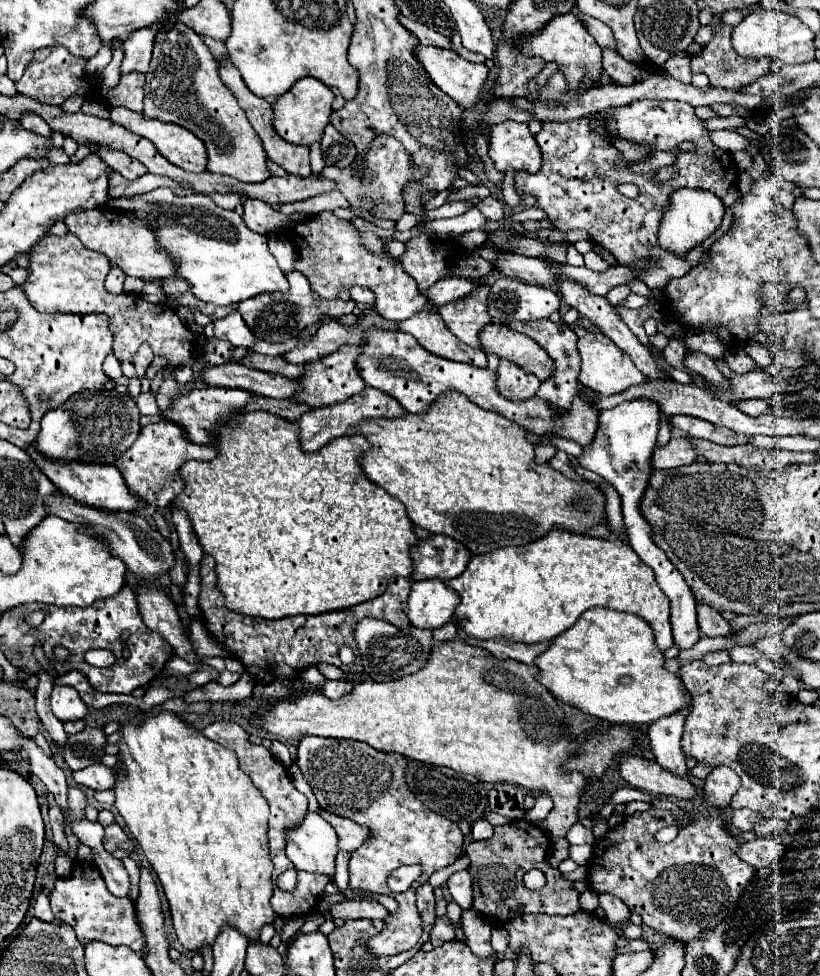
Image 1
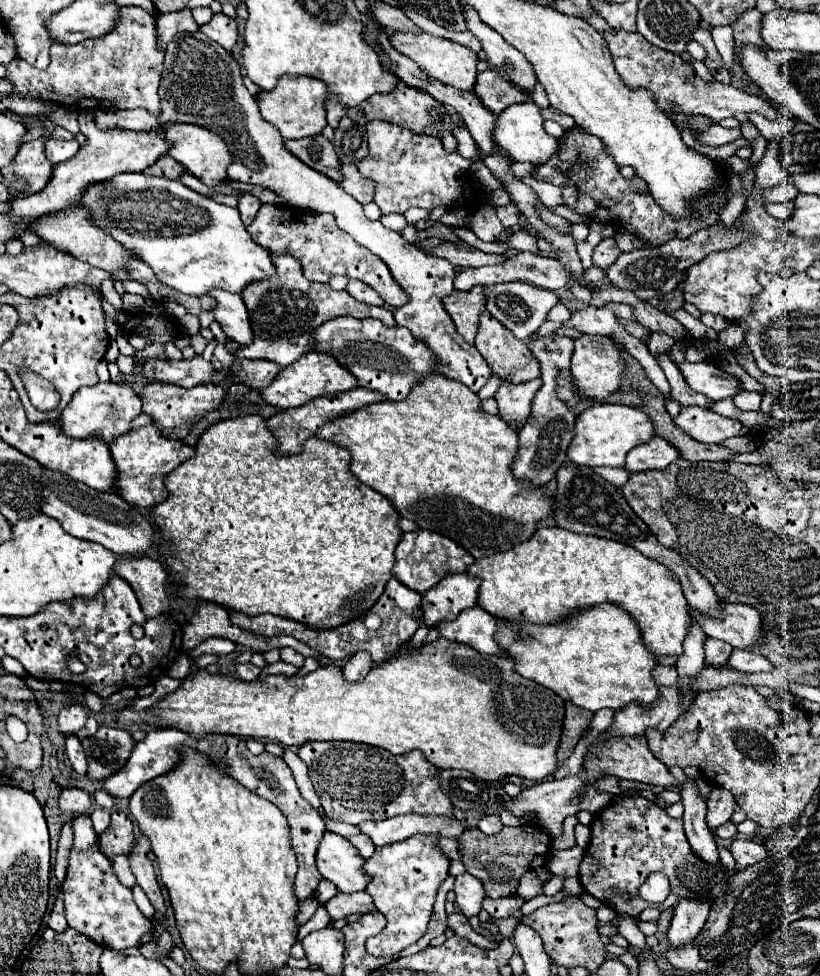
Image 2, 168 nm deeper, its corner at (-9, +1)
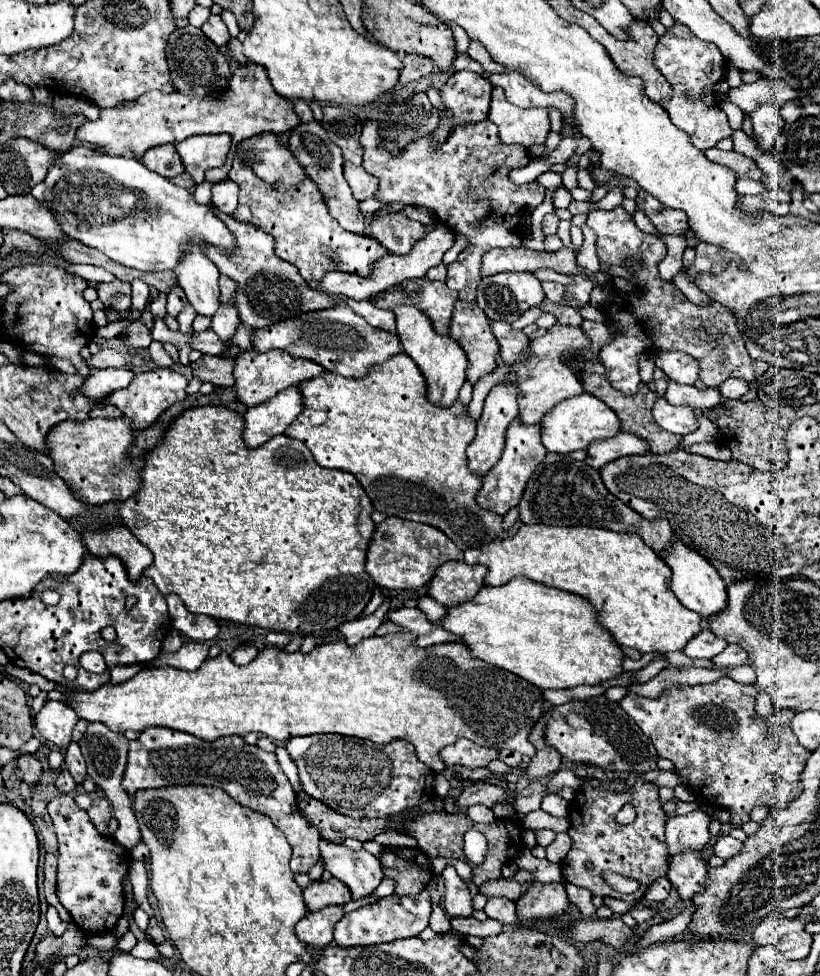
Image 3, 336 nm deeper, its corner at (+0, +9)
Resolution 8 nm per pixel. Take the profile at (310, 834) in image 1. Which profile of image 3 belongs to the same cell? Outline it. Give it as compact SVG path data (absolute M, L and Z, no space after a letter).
M320 840L320 860L334 878L352 890L354 900L372 894L382 882L380 862L366 850L350 850L344 844Z

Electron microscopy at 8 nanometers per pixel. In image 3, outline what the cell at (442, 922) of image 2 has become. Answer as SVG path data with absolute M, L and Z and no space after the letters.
M430 888L422 890L416 896L408 898L382 898L374 904L362 906L350 914L346 914L334 928L334 942L340 948L354 948L354 946L372 946L382 942L394 942L400 938L412 938L418 936L424 928L428 928L432 914L432 902L430 902Z

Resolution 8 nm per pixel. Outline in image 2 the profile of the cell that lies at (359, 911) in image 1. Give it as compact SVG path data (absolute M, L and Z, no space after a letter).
M337 892L327 904L325 904L329 916L333 920L345 918L349 914L367 914L371 910L375 910L373 906L373 898L367 892L355 892L355 894L343 894Z

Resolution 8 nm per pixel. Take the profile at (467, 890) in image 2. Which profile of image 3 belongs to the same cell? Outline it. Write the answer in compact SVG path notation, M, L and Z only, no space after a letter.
M446 866L442 872L446 894L444 908L450 916L470 916L472 914L472 896L468 886L460 880L454 866Z

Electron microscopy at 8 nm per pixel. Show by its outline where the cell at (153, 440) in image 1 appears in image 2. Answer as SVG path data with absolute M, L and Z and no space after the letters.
M155 424L141 426L137 430L131 430L129 434L121 434L117 442L111 442L109 452L113 454L113 462L117 466L117 482L115 482L115 494L123 496L125 502L133 506L153 506L165 500L167 490L163 486L163 478L173 472L179 464L189 460L193 456L193 448L185 446L179 440L169 440L157 432Z

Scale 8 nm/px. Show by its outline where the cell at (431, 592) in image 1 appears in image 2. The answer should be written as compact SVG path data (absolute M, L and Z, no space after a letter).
M461 572L445 576L433 590L427 590L423 596L423 612L429 628L439 622L449 622L457 618L457 614L465 608L473 608L477 604L479 578Z

